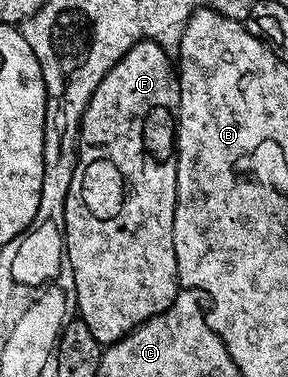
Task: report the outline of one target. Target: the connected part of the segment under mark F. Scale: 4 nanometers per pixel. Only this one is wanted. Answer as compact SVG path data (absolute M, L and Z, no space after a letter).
M149 39L136 42L122 58L117 61L100 79L88 107L84 111L81 123L78 124L78 162L74 164L74 174L70 190L66 196L64 207L64 223L66 224L66 254L70 260L70 270L74 272L76 283L76 299L78 300L77 316L88 323L88 331L96 335L96 339L104 347L116 343L133 329L139 329L148 319L163 313L176 299L180 292L178 268L176 267L176 247L172 243L172 227L176 211L176 138L178 135L178 108L180 107L180 87L175 62L171 54L161 49L155 41Z

